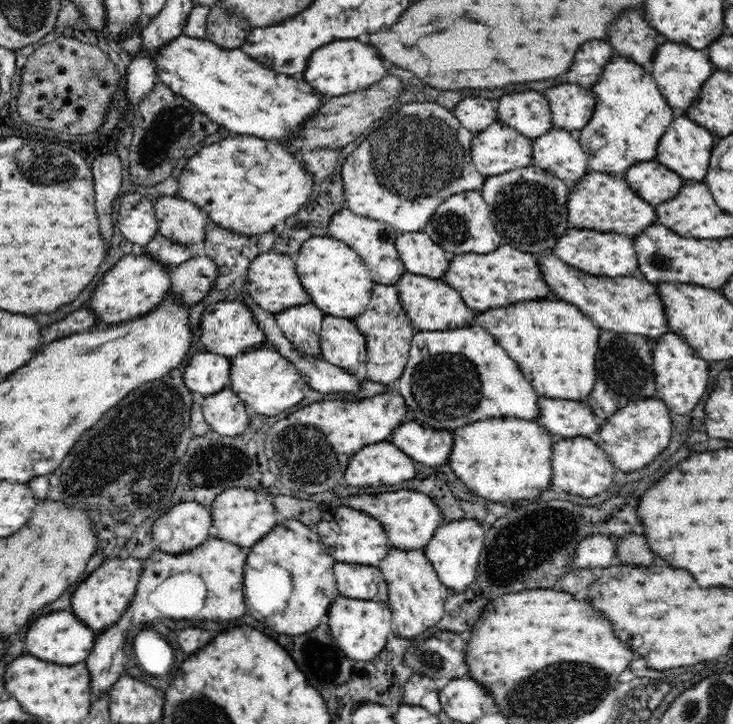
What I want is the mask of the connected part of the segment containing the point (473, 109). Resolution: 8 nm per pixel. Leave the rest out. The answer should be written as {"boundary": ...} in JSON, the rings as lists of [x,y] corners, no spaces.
{"boundary":[[[464,98],[454,106],[454,114],[462,126],[477,134],[488,128],[496,120],[496,110],[490,100],[484,98]]]}

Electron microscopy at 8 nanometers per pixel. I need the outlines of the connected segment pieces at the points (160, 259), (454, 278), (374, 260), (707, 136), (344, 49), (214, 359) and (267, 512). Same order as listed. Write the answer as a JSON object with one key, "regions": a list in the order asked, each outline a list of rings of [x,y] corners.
{"regions":[[[[156,233],[138,250],[149,254],[158,264],[170,268],[185,263],[196,256],[192,249],[186,249],[184,246],[180,246],[160,233]]],[[[506,244],[488,254],[457,254],[450,260],[442,279],[458,290],[466,306],[476,312],[490,310],[492,306],[508,306],[510,302],[522,302],[528,298],[560,300],[540,278],[540,270],[536,270],[537,262],[532,256]]],[[[344,208],[334,213],[328,226],[330,226],[328,228],[330,237],[344,242],[345,245],[350,246],[360,254],[360,258],[364,260],[364,264],[370,270],[370,276],[374,278],[374,282],[395,285],[400,280],[401,274],[405,273],[404,263],[395,247],[395,240],[400,232],[394,229],[392,225],[357,215]]],[[[688,118],[671,122],[660,138],[656,160],[688,180],[704,181],[712,152],[712,133]]],[[[344,40],[344,42],[330,42],[328,46],[318,48],[310,60],[308,66],[304,70],[304,78],[306,82],[320,94],[326,96],[342,96],[342,94],[350,94],[356,90],[364,90],[370,84],[380,82],[386,76],[386,68],[384,62],[380,58],[380,54],[376,52],[376,48],[356,42],[356,40]]],[[[210,351],[198,352],[184,370],[184,382],[192,392],[207,397],[228,387],[230,367],[228,357]]],[[[230,488],[222,494],[217,494],[212,504],[208,506],[212,517],[212,526],[218,530],[219,539],[240,546],[243,550],[254,546],[269,530],[280,522],[273,501],[255,490],[248,488]]]]}

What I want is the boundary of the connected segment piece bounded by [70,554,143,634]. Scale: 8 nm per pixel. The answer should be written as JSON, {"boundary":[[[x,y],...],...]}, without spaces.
{"boundary":[[[124,554],[114,560],[106,560],[100,568],[96,568],[86,582],[82,582],[76,592],[70,598],[71,609],[76,618],[84,622],[88,628],[92,628],[97,634],[104,629],[114,625],[116,621],[126,612],[132,598],[136,594],[136,586],[141,575],[143,566],[142,559],[136,559]]]}

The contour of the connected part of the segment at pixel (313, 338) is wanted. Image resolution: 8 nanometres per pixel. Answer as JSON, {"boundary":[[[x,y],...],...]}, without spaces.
{"boundary":[[[308,302],[276,313],[275,319],[280,331],[294,343],[296,351],[322,359],[320,333],[324,316],[316,305]]]}

